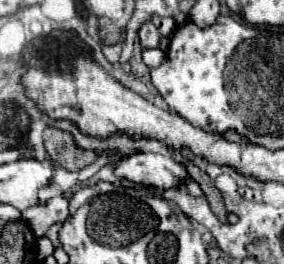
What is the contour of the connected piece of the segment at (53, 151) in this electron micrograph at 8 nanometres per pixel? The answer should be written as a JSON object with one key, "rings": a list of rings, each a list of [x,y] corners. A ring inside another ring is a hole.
{"rings":[[[47,126],[43,132],[43,144],[49,158],[67,170],[81,170],[97,160],[95,150],[83,150],[75,144],[73,136],[65,130]]]}

